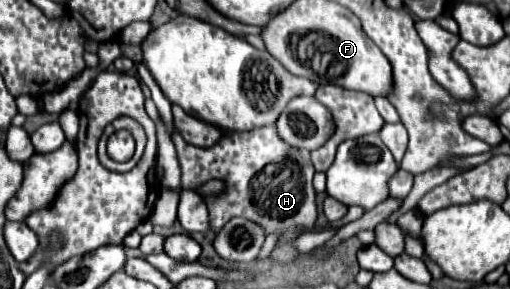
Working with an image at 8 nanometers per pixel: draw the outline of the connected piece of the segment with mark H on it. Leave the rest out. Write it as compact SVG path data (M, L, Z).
M274 125L258 127L252 131L230 131L224 133L218 143L212 147L196 147L186 143L178 131L174 131L172 141L178 151L178 161L182 167L182 189L200 189L206 181L210 179L220 179L224 181L226 189L220 195L204 195L202 199L206 201L206 207L210 211L210 229L216 231L220 229L230 217L246 217L258 225L264 227L266 233L274 231L286 231L286 229L314 229L316 225L316 191L312 187L312 177L314 177L314 167L310 161L310 151L306 149L294 149L286 145L278 135Z

